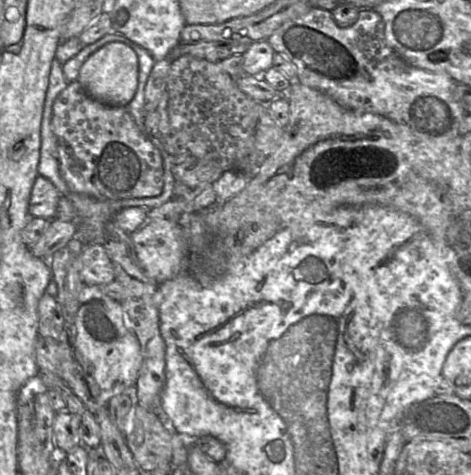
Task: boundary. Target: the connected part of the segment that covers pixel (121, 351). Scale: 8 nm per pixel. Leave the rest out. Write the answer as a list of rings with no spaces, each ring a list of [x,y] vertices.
[[[84,285],[78,303],[75,318],[76,345],[92,366],[94,379],[105,395],[105,400],[136,387],[143,356],[138,339],[126,324],[121,303],[106,296],[97,285]]]

